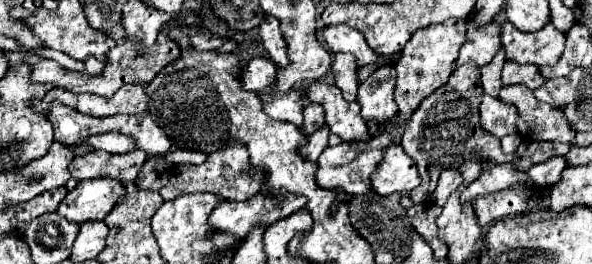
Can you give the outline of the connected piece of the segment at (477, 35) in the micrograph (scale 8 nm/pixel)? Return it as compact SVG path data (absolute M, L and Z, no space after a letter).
M469 22L469 32L467 32L467 40L459 50L459 58L457 58L457 66L467 64L467 62L475 62L479 68L489 64L493 60L493 56L499 52L501 48L501 38L499 38L499 24L491 22L485 28L477 28L475 24Z

